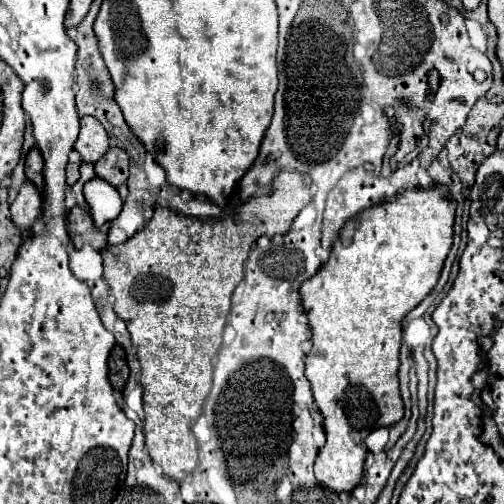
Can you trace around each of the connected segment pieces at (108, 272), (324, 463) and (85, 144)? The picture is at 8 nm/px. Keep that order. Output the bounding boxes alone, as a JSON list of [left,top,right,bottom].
[[102,171,312,481],[300,185,456,493],[74,117,108,163]]

